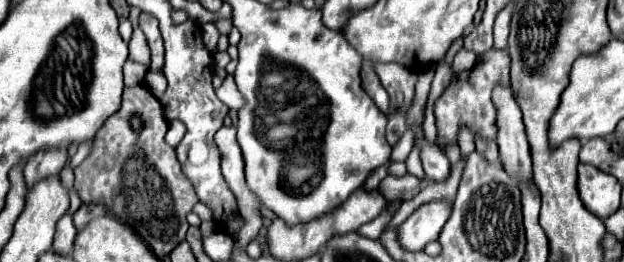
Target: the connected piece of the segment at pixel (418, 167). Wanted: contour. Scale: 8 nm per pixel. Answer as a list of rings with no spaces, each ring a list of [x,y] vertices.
[[[416,143],[414,144],[414,147],[405,163],[408,173],[415,175],[420,180],[425,178],[425,172],[420,159],[420,149]]]

